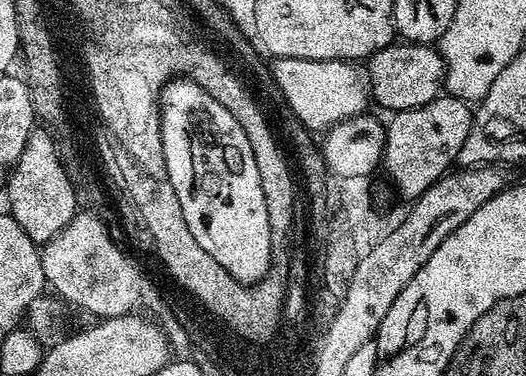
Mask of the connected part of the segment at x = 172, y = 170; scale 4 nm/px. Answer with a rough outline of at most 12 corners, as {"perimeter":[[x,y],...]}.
{"perimeter":[[191,78],[164,85],[165,172],[231,278],[270,271],[247,134]]}

